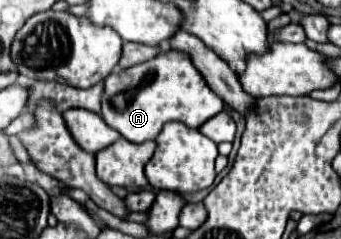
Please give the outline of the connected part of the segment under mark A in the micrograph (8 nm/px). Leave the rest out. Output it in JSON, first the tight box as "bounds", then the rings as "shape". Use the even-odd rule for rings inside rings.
{"bounds":[101,48,223,144],"shape":[[[173,48],[157,54],[157,58],[151,58],[149,62],[109,74],[109,78],[105,78],[101,100],[103,120],[125,140],[135,144],[155,140],[163,124],[171,120],[183,122],[189,128],[199,128],[223,108],[223,100],[207,86],[191,58],[185,52]]]}

